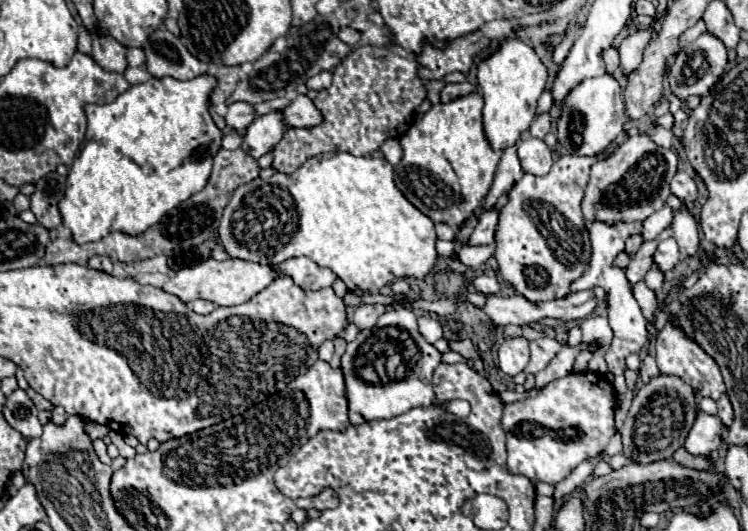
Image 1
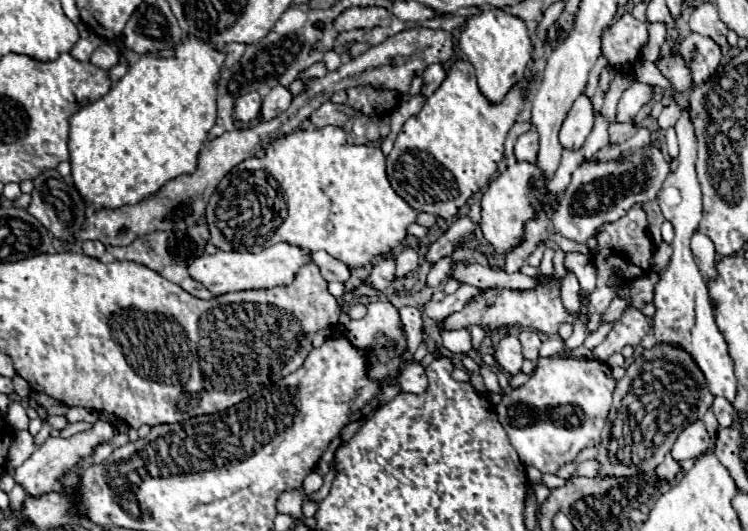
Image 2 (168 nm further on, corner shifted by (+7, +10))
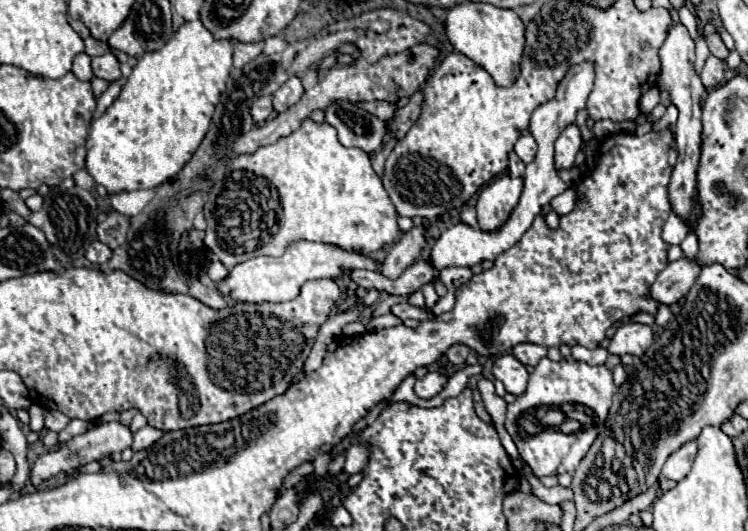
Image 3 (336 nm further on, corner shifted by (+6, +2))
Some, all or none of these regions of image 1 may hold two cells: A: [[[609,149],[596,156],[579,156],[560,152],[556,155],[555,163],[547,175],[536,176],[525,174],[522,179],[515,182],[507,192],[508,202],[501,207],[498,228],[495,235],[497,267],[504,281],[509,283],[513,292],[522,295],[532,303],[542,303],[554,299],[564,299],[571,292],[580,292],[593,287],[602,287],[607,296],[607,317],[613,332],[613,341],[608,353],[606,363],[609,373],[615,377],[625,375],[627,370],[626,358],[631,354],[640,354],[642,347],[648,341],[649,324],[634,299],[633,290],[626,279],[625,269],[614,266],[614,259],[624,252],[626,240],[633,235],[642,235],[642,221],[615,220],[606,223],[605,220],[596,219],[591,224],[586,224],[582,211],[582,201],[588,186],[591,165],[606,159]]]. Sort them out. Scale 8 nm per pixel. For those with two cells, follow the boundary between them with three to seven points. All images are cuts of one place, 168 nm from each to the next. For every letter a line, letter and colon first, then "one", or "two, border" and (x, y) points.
A: two, border (588, 225), (591, 247), (588, 268), (569, 287), (571, 291)

